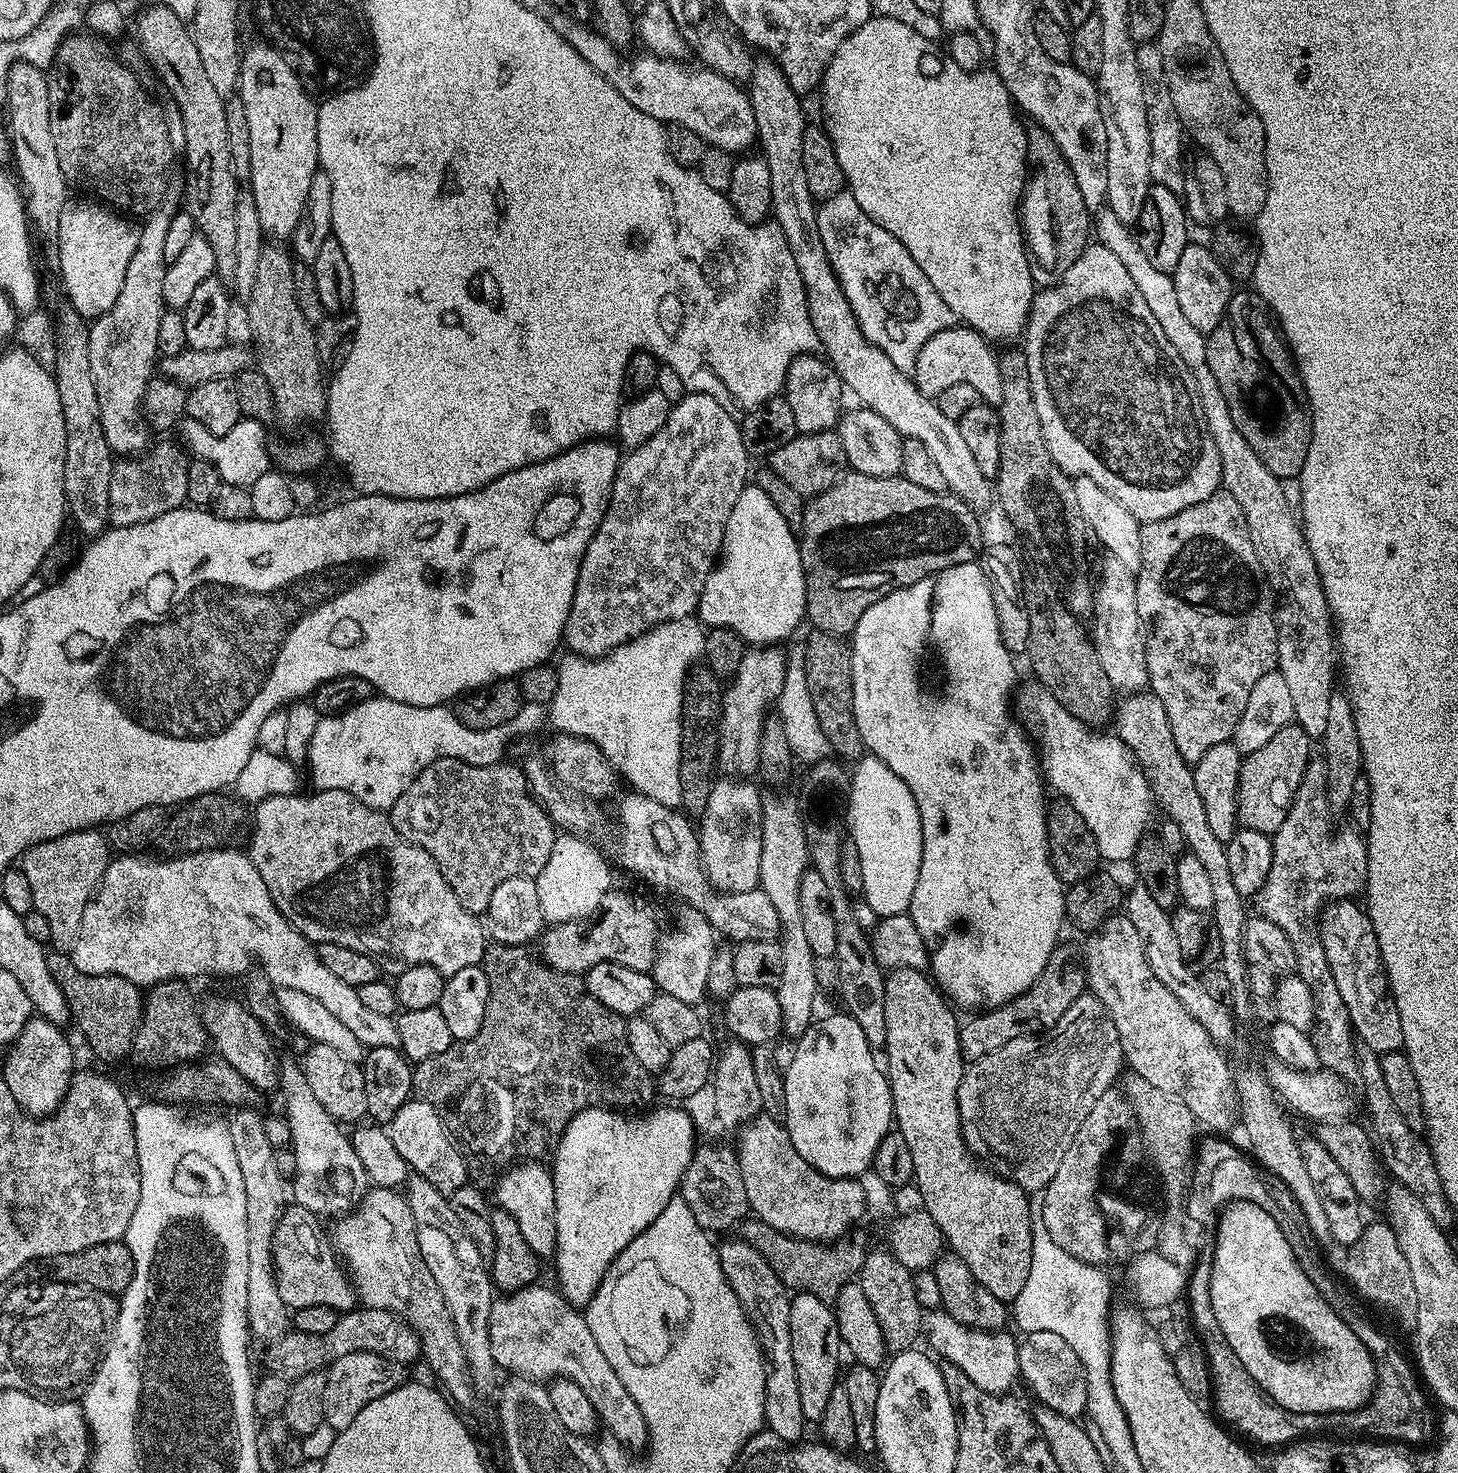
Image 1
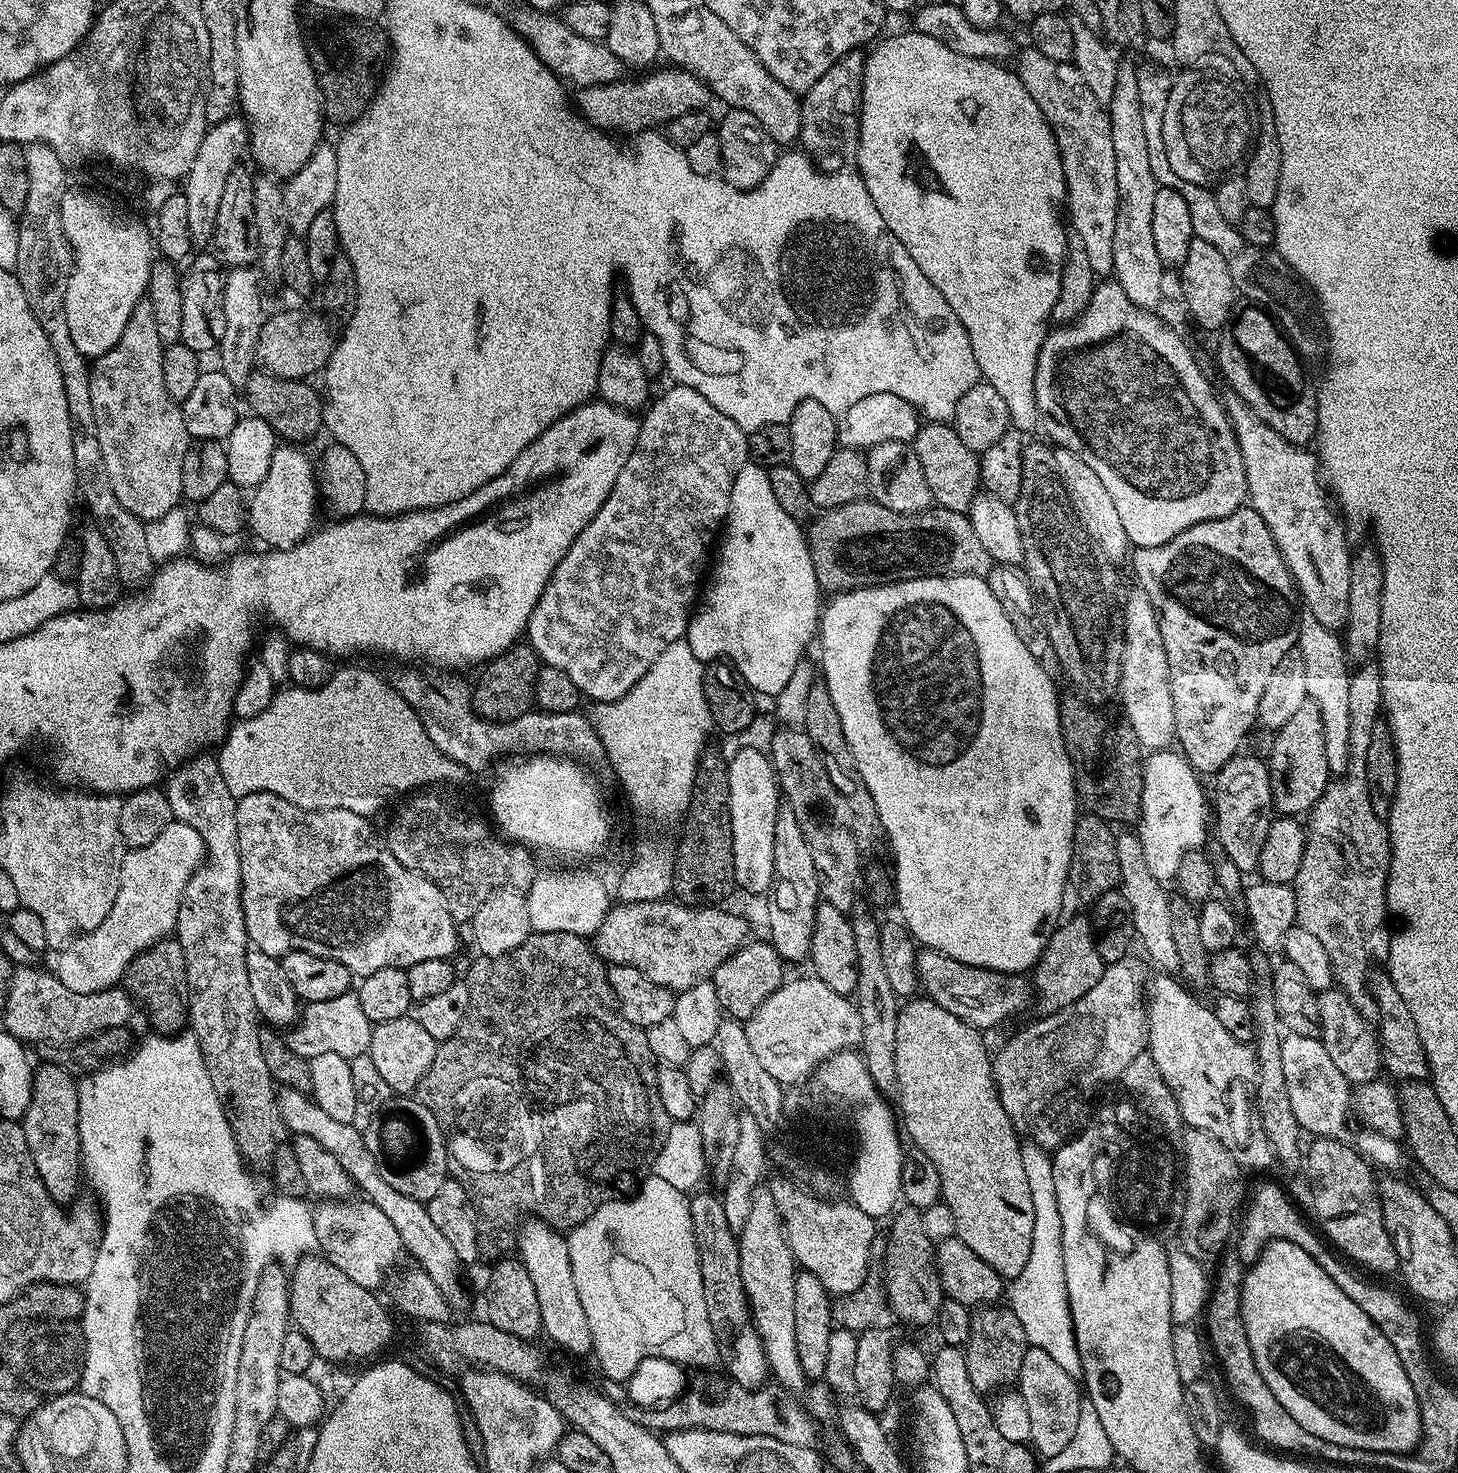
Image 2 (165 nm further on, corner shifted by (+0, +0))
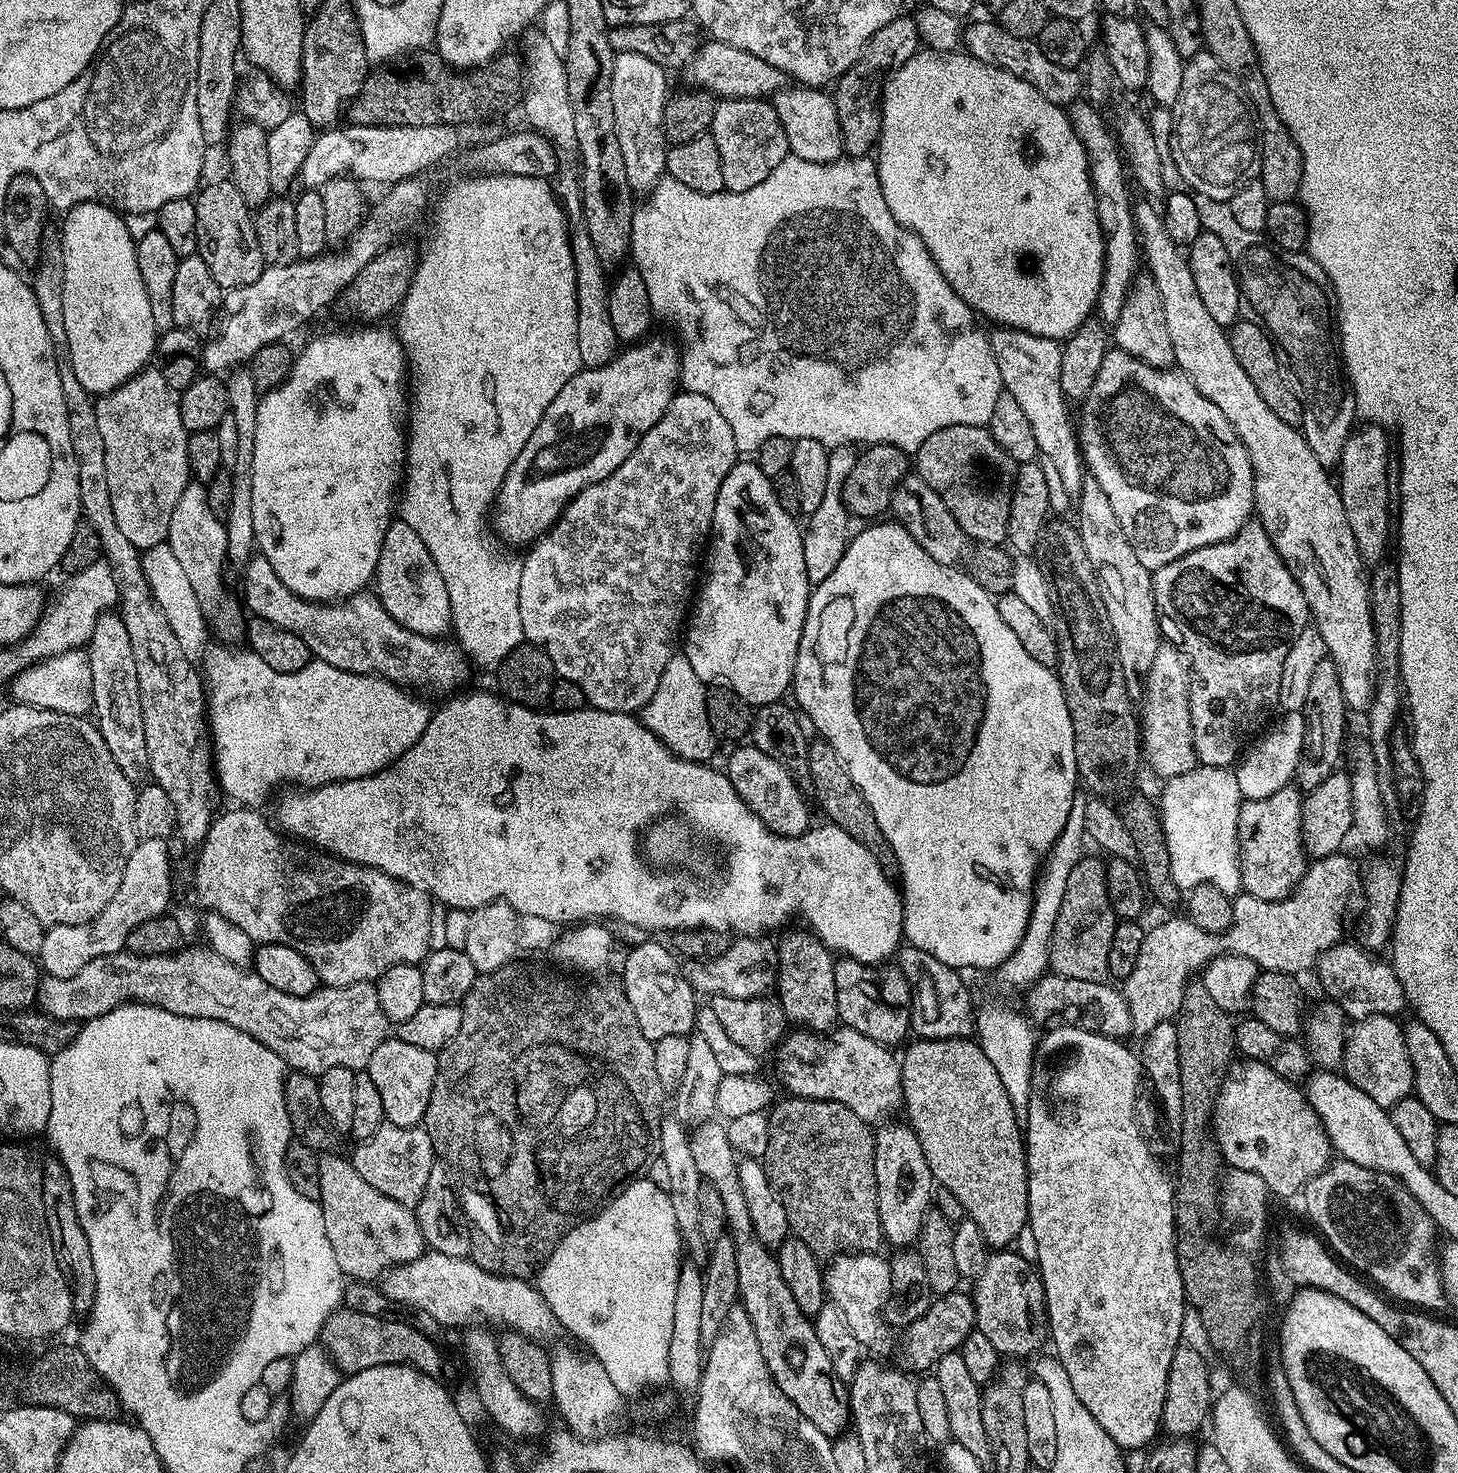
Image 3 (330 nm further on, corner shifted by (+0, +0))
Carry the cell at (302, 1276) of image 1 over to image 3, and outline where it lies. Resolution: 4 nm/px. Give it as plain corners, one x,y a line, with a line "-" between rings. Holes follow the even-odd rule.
341,1307
333,1312
332,1317
325,1322
320,1331
319,1343
329,1355
333,1363
341,1373
353,1374
362,1370
370,1370
374,1366
398,1366
404,1364
408,1368
418,1370
427,1376
439,1377
444,1368
444,1356
439,1352
437,1341
431,1340
426,1334
422,1334
411,1322
404,1324
400,1320
388,1320
384,1316
371,1316
370,1314
358,1314
354,1310

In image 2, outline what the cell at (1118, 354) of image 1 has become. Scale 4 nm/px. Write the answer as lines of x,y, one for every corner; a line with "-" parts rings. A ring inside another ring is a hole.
1108,278
1097,283
1084,313
1071,326
1053,327
1045,336
1038,354
1038,366
1034,378
1036,412
1048,419
1044,424
1045,430
1057,440
1055,443
1059,447
1078,454
1082,462
1086,462
1086,466
1090,466
1090,470
1094,470
1094,474
1102,478
1110,498
1114,498
1114,507
1118,510
1118,515
1122,517
1122,527
1126,530
1129,545
1136,548
1162,546
1170,542
1170,538
1182,534
1182,530
1198,522
1222,518
1242,507
1248,494
1242,454
1232,423
1228,421
1228,414
1224,411
1221,397
1218,392
1216,396
1211,382
1204,377
1203,370
1196,365
1196,360
1192,357
1191,350
1184,345
1183,338
1166,321
1159,320
1156,315
1155,311
1134,306
1134,302
1126,298
1126,290
1122,290
1122,286
1116,283
1115,279

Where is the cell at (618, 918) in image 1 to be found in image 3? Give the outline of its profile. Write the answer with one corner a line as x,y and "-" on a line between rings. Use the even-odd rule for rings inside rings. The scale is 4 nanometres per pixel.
767,935
740,936
733,939
727,950
717,956
693,959
687,965
686,975
690,986
697,994
705,997
725,996
726,998
754,998
769,995
776,987
779,974
777,941

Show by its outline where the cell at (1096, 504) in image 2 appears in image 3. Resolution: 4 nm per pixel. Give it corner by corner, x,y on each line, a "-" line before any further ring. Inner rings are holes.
999,326
993,327
991,329
993,332
990,332
988,336
988,341
990,342
990,346
992,347
992,359
998,362
998,370
1000,371
1000,383
1002,385
1003,391
1009,392
1015,400
1018,401
1018,406
1022,406
1022,410
1026,413
1026,418
1030,422
1030,430
1034,430
1034,442
1036,443
1037,453
1041,457
1045,456
1046,459
1052,463
1051,471
1054,473
1056,471
1056,476
1060,479
1060,488
1065,492
1066,495
1072,496
1071,498
1079,497
1080,487
1082,486
1082,482
1084,481
1084,477
1086,475
1086,465
1083,461
1083,457
1080,455
1079,441
1077,431
1074,429
1074,420
1068,417
1068,407
1070,407
1069,401
1066,399
1064,395
1064,391
1062,390
1062,382
1060,381
1060,371
1062,370
1062,354
1060,353
1061,345
1057,343
1057,341
1051,340
1050,338
1042,338
1041,336
1035,336
1034,334
1030,334
1029,332
1023,332
1022,330
1018,330
1017,328
1001,328

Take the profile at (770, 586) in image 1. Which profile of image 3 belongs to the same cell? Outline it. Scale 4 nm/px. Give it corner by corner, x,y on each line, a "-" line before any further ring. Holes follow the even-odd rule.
742,460
738,463
744,472
748,472
748,480
744,480
740,488
732,488
732,492
724,492
724,487
719,487
712,535
706,548
706,567
686,624
682,654
690,658
694,674
698,674
705,686
732,688
734,694
742,697
747,704
759,706
783,701
792,687
798,646
802,642
802,626
806,622
810,585
806,558
802,554
804,538
801,525
796,525
797,517
787,514
779,505
771,477
763,474
755,461

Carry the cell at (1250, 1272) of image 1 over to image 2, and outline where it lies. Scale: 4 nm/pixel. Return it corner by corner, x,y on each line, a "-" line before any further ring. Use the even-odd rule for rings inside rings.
1272,1244
1272,1248
1259,1249
1256,1259
1245,1271
1240,1282
1240,1323
1246,1330
1246,1338
1254,1354
1254,1363
1258,1365
1258,1374
1262,1374
1274,1398
1278,1398
1278,1402
1286,1406
1290,1418
1294,1418
1294,1422
1298,1422
1302,1430
1310,1430
1310,1434
1326,1442
1334,1442
1338,1446
1371,1452
1412,1454
1419,1448
1422,1418
1418,1410
1416,1385
1410,1382
1406,1370
1402,1370
1402,1358
1398,1358
1398,1350
1394,1350
1390,1338
1386,1338
1386,1334
1382,1334
1382,1330
1378,1330
1378,1326
1374,1326
1374,1322
1366,1318
1362,1306
1358,1306
1358,1302
1354,1302
1354,1298
1350,1298
1346,1290
1336,1288
1336,1284
1332,1284
1332,1280
1328,1280
1328,1276
1324,1276
1324,1272
1320,1272
1320,1268
1316,1268
1316,1264
1312,1264
1312,1260
1308,1260
1308,1256
1300,1252
1300,1248
1292,1248
1292,1244

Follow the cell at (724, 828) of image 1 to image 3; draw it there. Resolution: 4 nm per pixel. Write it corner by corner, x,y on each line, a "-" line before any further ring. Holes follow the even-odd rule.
736,746
732,753
728,756
728,765
726,765
726,771
730,782
734,786
734,790
738,790
738,794
746,802
746,806
749,808
755,816
763,822
778,836
801,836
802,833
807,832
810,827
810,821
808,821
808,804
804,801
801,785
796,783
796,777
791,772
787,772
783,766
780,765
777,760
770,758
770,754
762,754
762,750
751,746

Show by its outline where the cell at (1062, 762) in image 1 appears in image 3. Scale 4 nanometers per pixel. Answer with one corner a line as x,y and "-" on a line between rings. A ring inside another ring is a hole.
1197,766
1186,774
1167,777
1164,793
1158,799
1160,825
1164,827
1166,846
1170,850
1172,881
1181,890
1191,890
1200,884
1212,884
1227,896
1241,891
1239,844
1237,842
1238,814
1242,797
1238,778
1233,769

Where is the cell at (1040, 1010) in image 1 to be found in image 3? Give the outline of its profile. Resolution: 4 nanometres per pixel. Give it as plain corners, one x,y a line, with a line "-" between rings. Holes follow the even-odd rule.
1083,855
1074,870
1071,870
1062,906
1059,907
1058,918
1048,942
1048,968
1057,976
1082,978
1082,982
1109,979
1110,942
1114,939
1118,923
1106,890
1105,861
1099,855
1096,856

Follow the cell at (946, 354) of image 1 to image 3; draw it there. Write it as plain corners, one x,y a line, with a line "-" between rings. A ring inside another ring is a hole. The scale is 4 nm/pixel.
849,445
836,447
829,451
826,494
822,498
822,503
818,505
818,510
814,510
807,517
808,528
806,524
802,532
804,538
802,554
806,558
809,585
815,586
821,584
826,578
830,578
830,574
834,574
838,562
842,562
842,554
846,554
848,549
850,513
842,498
842,486
846,482
847,475
854,468
857,455
857,451

